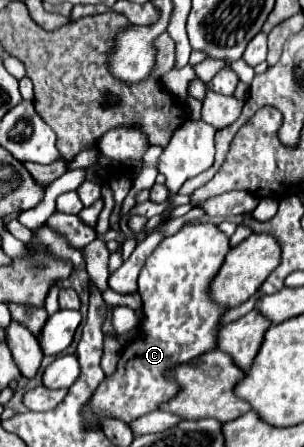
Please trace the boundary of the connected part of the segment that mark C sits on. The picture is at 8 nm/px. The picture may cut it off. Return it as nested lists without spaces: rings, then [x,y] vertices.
[[[197,221],[187,223],[179,233],[165,237],[151,253],[139,275],[139,293],[143,299],[139,339],[125,345],[115,373],[107,375],[97,391],[93,391],[81,413],[87,429],[101,427],[103,419],[121,419],[131,425],[139,415],[157,411],[181,391],[179,383],[167,377],[167,373],[217,349],[217,333],[221,329],[219,319],[227,307],[211,299],[211,281],[215,279],[217,269],[221,269],[229,249],[229,237],[215,223]]]

